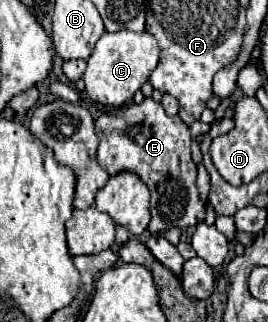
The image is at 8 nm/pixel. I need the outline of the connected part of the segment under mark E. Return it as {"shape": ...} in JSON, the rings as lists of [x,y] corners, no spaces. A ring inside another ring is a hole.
{"shape":[[[147,97],[141,105],[131,103],[131,105],[123,105],[117,109],[111,109],[109,113],[101,115],[95,121],[95,133],[99,137],[99,149],[97,149],[97,161],[103,169],[107,169],[109,175],[115,173],[135,173],[139,175],[139,179],[147,185],[149,193],[151,193],[151,223],[149,223],[149,233],[157,235],[163,233],[167,229],[179,227],[179,229],[187,229],[197,225],[199,221],[205,219],[205,205],[199,199],[197,193],[197,185],[195,185],[195,177],[197,177],[197,167],[191,159],[191,133],[189,127],[175,115],[169,117],[163,109],[161,103],[153,101],[151,97]]]}

